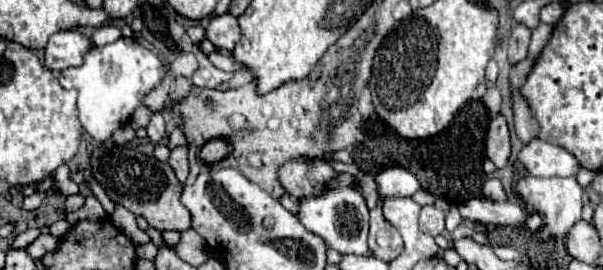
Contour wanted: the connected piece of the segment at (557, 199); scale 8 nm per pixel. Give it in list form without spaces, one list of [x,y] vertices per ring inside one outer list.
[[[527,175],[527,177],[519,179],[517,193],[529,209],[537,209],[537,213],[545,215],[545,227],[539,233],[535,233],[537,239],[545,241],[551,237],[565,237],[565,233],[569,233],[569,229],[573,227],[573,221],[581,219],[583,189],[573,175],[571,177],[533,177],[533,175]]]

